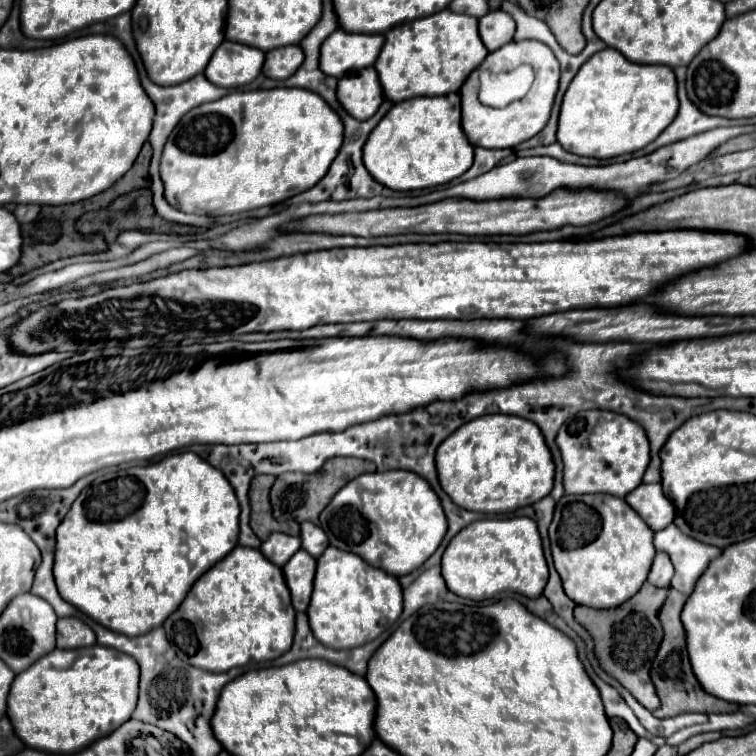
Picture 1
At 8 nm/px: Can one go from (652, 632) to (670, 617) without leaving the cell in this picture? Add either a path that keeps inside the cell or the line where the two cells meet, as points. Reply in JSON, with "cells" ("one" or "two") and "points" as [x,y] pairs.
{"cells":"two","points":[[655,687],[650,676],[650,670],[659,652],[660,644],[663,642],[664,631],[659,619],[659,613],[661,607],[666,603],[670,588]]}

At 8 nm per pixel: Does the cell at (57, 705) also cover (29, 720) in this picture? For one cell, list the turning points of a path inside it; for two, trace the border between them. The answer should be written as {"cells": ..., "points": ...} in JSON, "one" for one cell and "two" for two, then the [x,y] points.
{"cells":"one","points":[[45,717]]}

